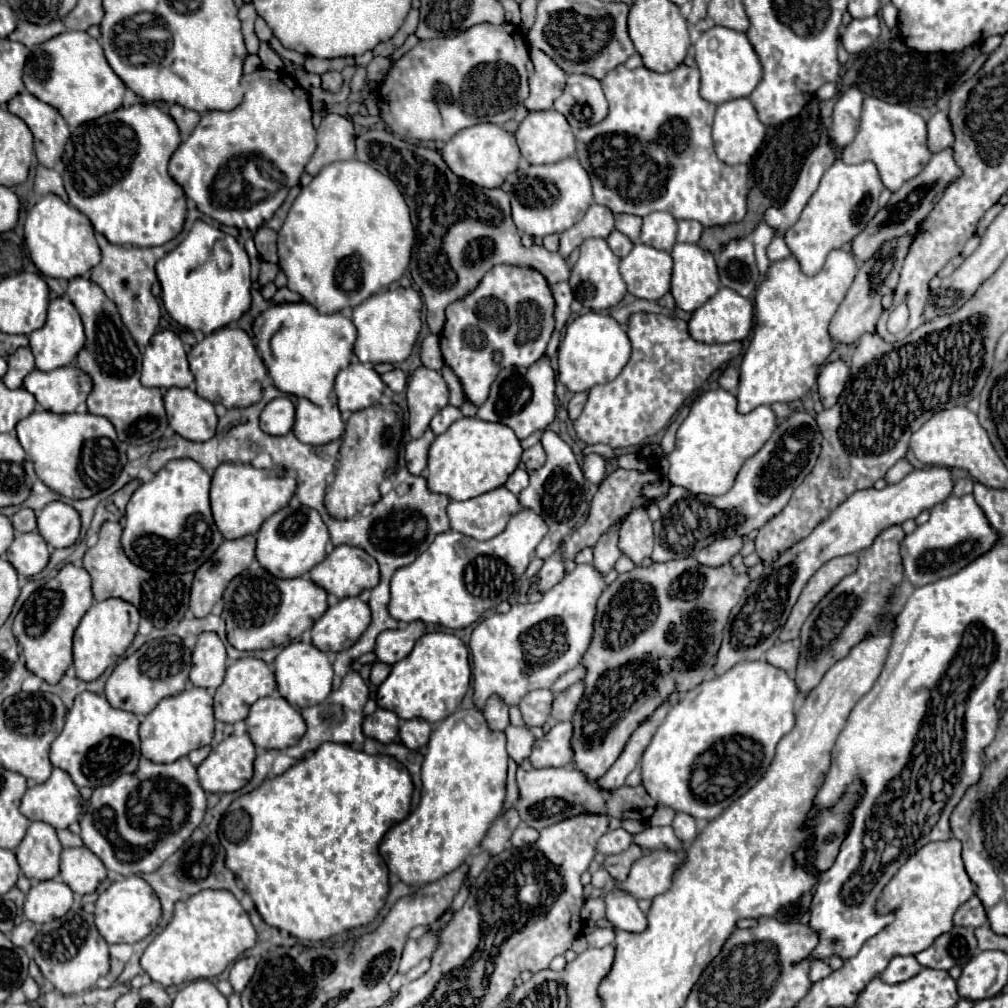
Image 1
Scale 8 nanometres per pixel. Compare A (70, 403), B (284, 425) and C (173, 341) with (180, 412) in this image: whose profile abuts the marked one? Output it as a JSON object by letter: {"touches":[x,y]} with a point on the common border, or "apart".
{"A":"apart","B":"apart","C":{"touches":[179,387]}}

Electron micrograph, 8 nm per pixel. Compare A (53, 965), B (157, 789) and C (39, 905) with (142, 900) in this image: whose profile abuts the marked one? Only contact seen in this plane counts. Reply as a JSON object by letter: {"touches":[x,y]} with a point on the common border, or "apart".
{"A":{"touches":[97,929]},"B":{"touches":[128,875]},"C":"apart"}

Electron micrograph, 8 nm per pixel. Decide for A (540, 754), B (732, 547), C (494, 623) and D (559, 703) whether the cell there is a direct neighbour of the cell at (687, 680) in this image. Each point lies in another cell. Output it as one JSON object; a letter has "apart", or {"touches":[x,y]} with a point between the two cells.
{"A":{"touches":[569,742]},"B":{"touches":[709,566]},"C":{"touches":[592,625]},"D":{"touches":[579,701]}}

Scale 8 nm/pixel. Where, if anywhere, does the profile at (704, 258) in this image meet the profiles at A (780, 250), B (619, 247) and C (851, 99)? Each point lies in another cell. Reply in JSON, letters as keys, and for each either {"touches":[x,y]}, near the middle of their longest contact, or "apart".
{"A":"apart","B":"apart","C":"apart"}

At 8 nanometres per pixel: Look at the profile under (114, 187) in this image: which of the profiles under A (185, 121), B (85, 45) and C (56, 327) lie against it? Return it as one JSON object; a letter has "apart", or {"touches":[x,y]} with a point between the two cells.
{"A":{"touches":[176,126]},"B":{"touches":[98,117]},"C":"apart"}

